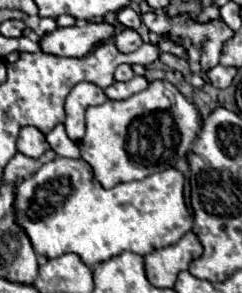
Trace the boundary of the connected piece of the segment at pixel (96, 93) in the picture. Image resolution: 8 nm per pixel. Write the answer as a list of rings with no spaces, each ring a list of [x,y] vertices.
[[[82,82],[76,84],[72,88],[72,92],[66,98],[66,134],[70,136],[70,140],[80,142],[84,136],[84,112],[88,106],[98,106],[104,104],[108,98],[104,96],[102,88],[90,84],[90,82]]]

